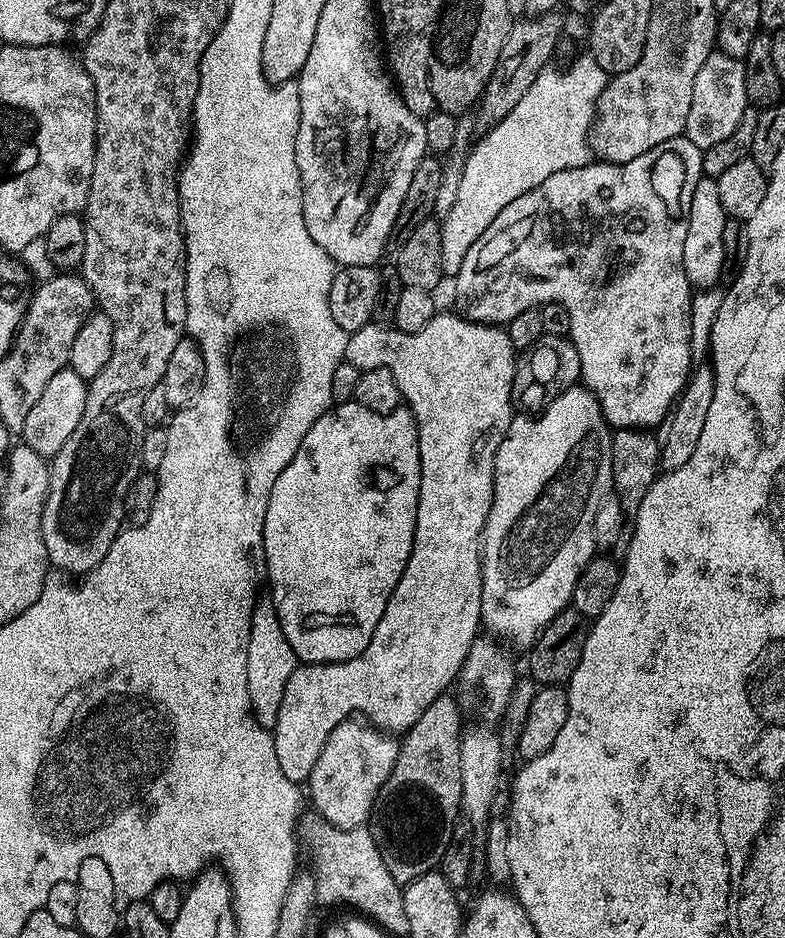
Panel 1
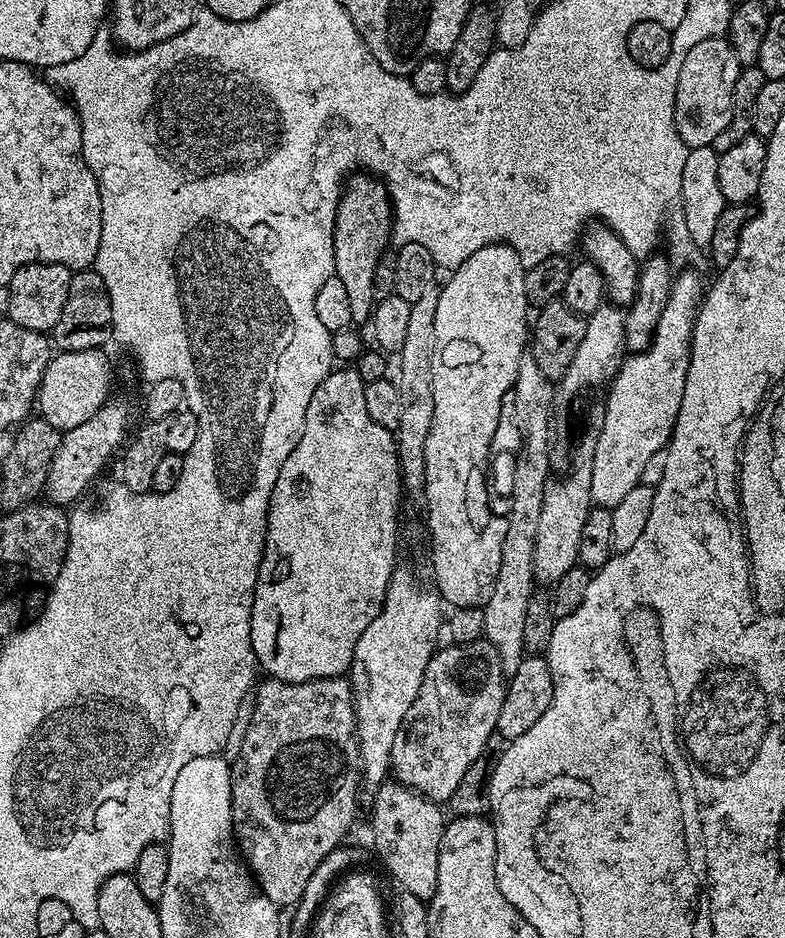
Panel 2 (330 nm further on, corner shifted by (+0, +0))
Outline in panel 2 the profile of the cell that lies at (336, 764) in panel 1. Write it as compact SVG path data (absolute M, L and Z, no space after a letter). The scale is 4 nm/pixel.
M481 638L464 647L441 647L430 658L426 666L426 674L422 678L422 690L418 690L418 698L414 698L414 706L406 710L406 718L394 734L394 750L390 772L399 783L437 802L451 801L454 790L458 790L458 782L462 782L462 774L470 770L470 762L474 758L485 755L488 739L496 732L498 710L502 710L506 677L502 670L502 662L498 658L498 650Z

